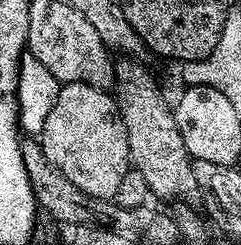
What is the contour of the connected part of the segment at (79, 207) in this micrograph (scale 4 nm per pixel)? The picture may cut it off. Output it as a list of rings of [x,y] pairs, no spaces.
[[[26,135],[19,140],[19,145],[24,161],[24,171],[28,173],[28,183],[32,183],[37,208],[41,212],[43,209],[52,220],[59,221],[60,224],[67,225],[67,227],[76,225],[126,227],[126,224],[135,221],[137,217],[135,212],[121,208],[111,200],[102,201],[84,195],[84,191],[80,191],[72,183],[68,183],[68,179],[64,179],[64,175],[60,175],[60,171],[56,171],[56,167],[52,167],[52,163],[48,163],[48,155],[44,155],[41,140]]]

